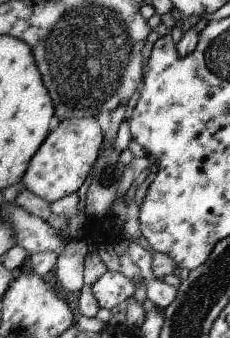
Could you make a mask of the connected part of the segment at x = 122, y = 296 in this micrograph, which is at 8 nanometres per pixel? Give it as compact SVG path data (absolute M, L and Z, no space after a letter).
M106 271L93 283L90 291L99 308L111 311L123 306L128 297L135 292L135 284L136 282L120 272Z

